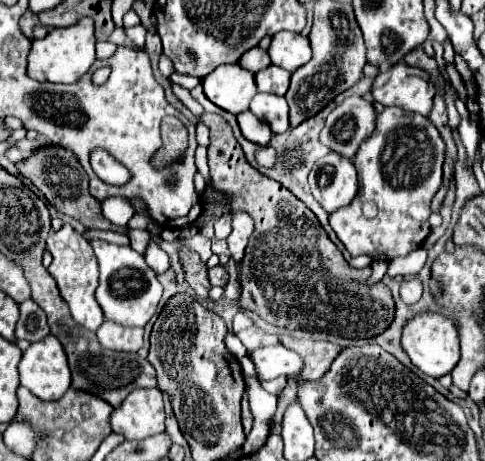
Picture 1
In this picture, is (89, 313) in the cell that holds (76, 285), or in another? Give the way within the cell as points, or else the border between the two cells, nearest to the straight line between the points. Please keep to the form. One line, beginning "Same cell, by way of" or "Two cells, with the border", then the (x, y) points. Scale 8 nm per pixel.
Same cell, by way of (82, 308)

